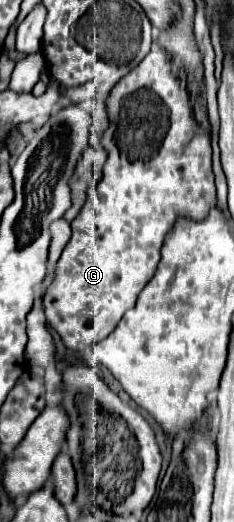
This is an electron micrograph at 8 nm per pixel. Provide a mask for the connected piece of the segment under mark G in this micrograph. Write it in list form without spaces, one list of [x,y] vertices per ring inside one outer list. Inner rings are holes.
[[[150,50],[150,54],[134,70],[130,70],[118,84],[114,84],[114,88],[108,92],[104,102],[106,102],[106,110],[108,110],[108,128],[100,134],[100,146],[106,150],[106,164],[102,168],[102,178],[94,186],[88,188],[86,204],[82,206],[80,214],[70,224],[71,238],[56,262],[54,278],[42,298],[48,324],[60,334],[60,338],[64,340],[64,344],[70,350],[86,350],[86,348],[98,344],[100,340],[104,340],[114,330],[114,326],[120,322],[122,314],[134,306],[140,290],[154,276],[154,270],[156,270],[158,258],[160,258],[160,246],[162,246],[164,236],[168,234],[170,226],[176,222],[176,218],[180,218],[180,214],[192,214],[192,218],[202,220],[202,218],[206,218],[210,206],[216,200],[210,142],[206,142],[206,138],[202,138],[202,134],[198,134],[198,138],[194,138],[194,118],[190,118],[186,94],[182,94],[182,86],[178,86],[178,78],[174,78],[174,74],[170,74],[170,70],[166,70],[166,66],[162,66],[162,54],[158,54],[158,50]]]

